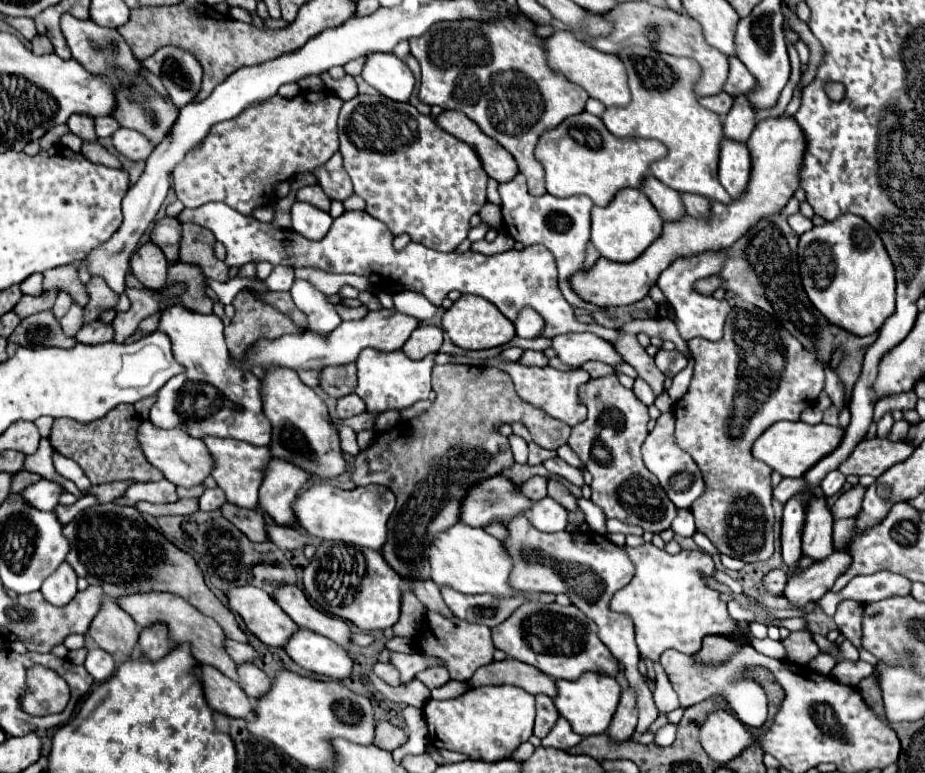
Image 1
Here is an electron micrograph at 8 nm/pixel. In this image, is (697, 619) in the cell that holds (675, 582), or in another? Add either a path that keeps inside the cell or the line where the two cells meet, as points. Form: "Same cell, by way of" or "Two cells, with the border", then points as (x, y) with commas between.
Same cell, by way of (683, 602)

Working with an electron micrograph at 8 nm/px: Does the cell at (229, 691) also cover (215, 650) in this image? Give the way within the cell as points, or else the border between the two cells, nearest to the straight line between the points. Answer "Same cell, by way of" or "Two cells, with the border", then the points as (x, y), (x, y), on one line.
Two cells, with the border (200, 665), (212, 666), (213, 668), (219, 670), (220, 673), (225, 674), (227, 678), (230, 678), (231, 680), (234, 680), (235, 682), (239, 683)

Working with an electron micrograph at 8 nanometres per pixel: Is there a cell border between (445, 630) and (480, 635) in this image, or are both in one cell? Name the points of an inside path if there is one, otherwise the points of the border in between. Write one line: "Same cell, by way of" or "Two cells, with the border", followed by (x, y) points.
Same cell, by way of (461, 636)

